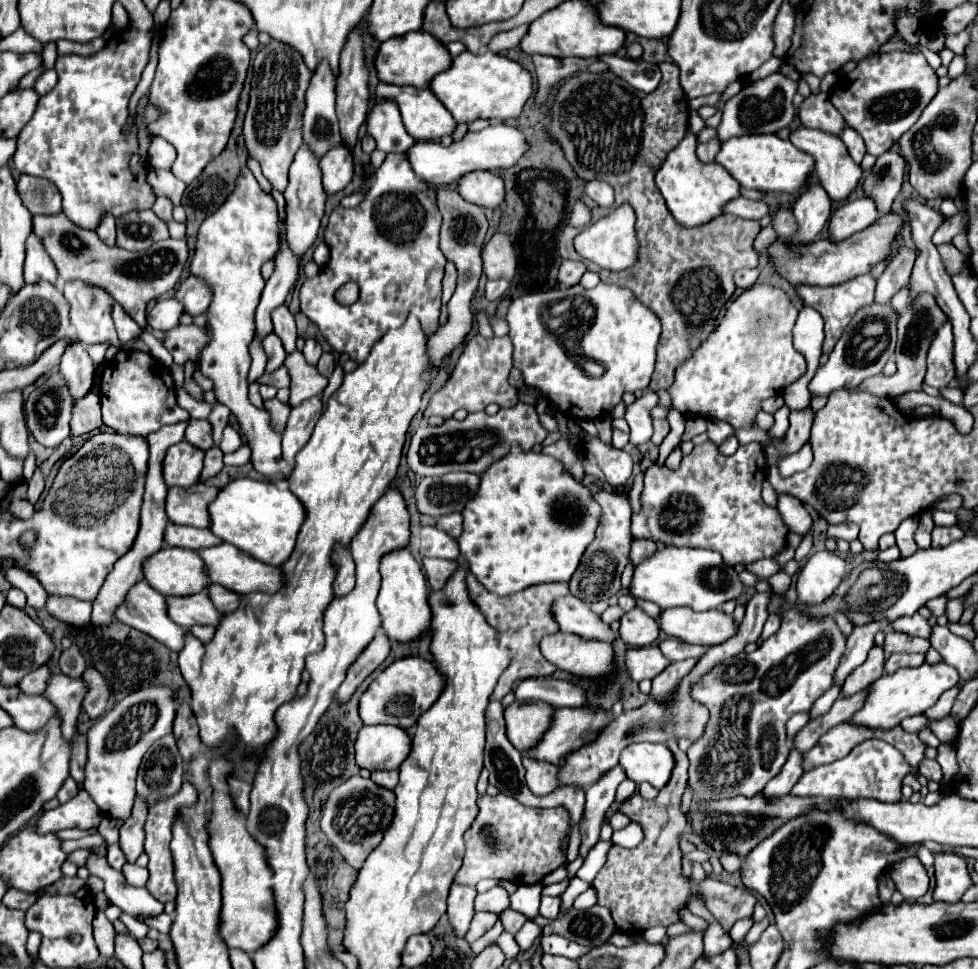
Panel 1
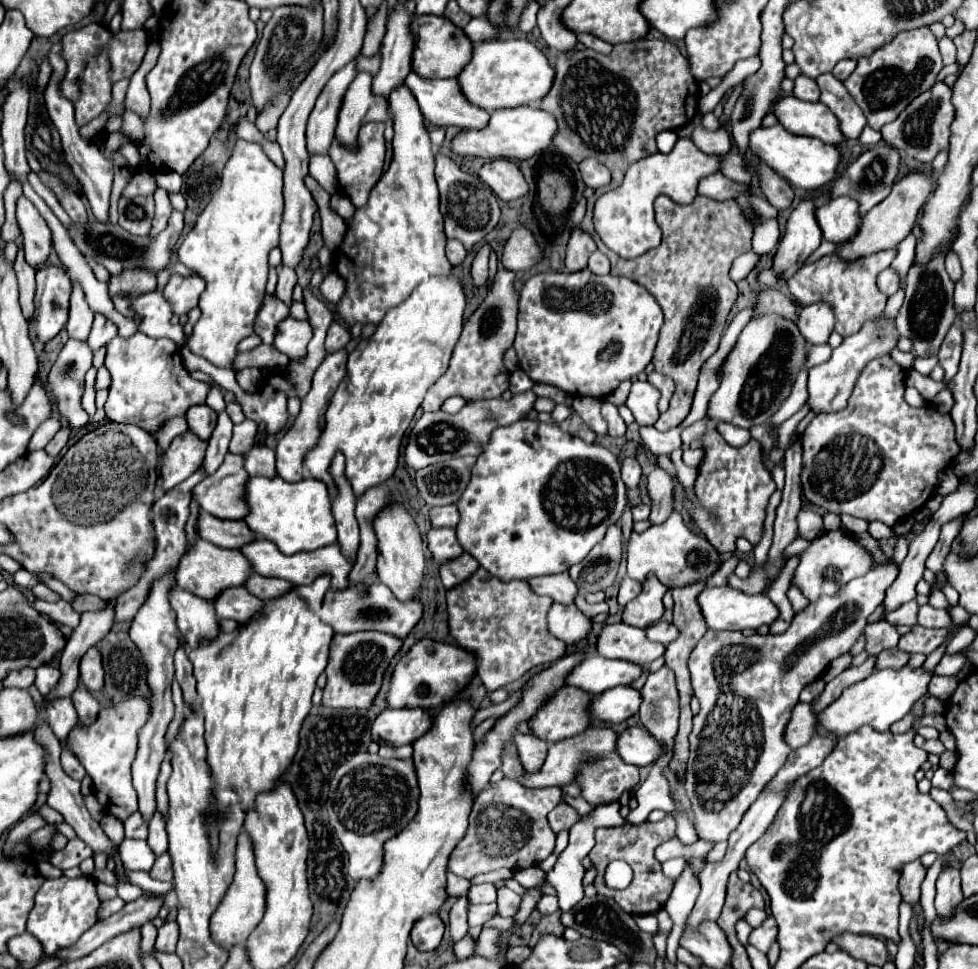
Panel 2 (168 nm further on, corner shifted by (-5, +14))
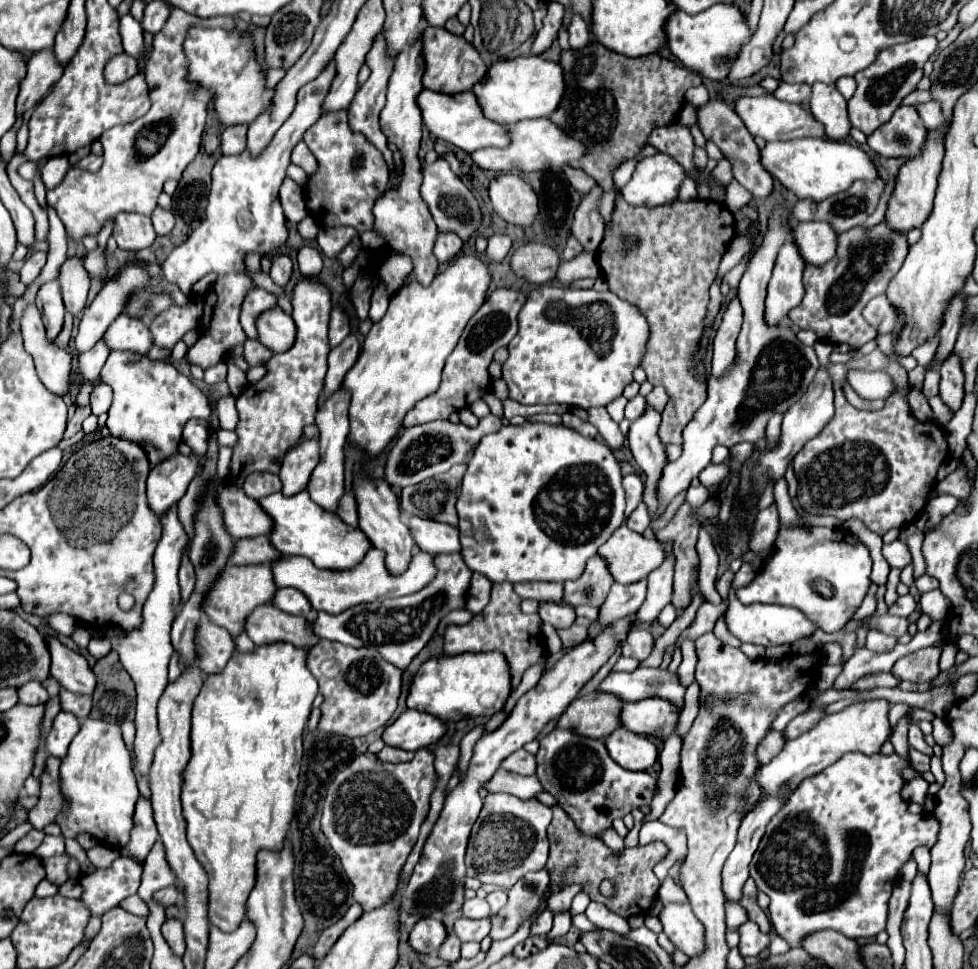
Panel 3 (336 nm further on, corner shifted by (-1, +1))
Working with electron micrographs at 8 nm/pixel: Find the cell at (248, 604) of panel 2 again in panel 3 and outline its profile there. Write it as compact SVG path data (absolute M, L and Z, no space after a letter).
M271 604L255 608L255 612L247 618L245 630L257 646L289 642L297 648L311 648L319 642L317 634L313 634L313 624L309 620L285 614Z

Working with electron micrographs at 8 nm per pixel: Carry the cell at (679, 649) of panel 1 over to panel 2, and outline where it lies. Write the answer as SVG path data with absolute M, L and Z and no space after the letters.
M657 621L653 625L649 625L645 629L649 641L659 641L663 645L669 645L671 641L675 641L679 637L679 629L673 623L665 623L665 621Z

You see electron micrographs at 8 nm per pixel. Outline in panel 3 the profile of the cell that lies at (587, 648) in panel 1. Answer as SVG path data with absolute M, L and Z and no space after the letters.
M539 602L537 614L553 628L569 628L575 622L575 610L561 602Z

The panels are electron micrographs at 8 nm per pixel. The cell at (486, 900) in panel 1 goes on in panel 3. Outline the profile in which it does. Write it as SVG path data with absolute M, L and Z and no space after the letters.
M471 898L471 900L465 900L463 904L463 916L465 918L487 918L489 916L489 904L481 898Z

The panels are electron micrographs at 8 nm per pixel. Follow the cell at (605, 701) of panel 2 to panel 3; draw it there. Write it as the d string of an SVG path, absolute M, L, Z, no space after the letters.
M647 698L641 702L627 702L623 706L621 722L631 732L645 736L661 734L661 738L667 738L675 732L679 714L681 710L677 710L673 702L663 698Z

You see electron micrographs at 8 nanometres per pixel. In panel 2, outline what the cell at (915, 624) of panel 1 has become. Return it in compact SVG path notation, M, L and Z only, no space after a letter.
M913 599L913 601L901 605L897 611L889 613L889 615L885 617L885 621L889 621L891 625L909 625L909 627L911 627L911 625L917 623L917 609L919 609L919 605L917 605L917 601Z

